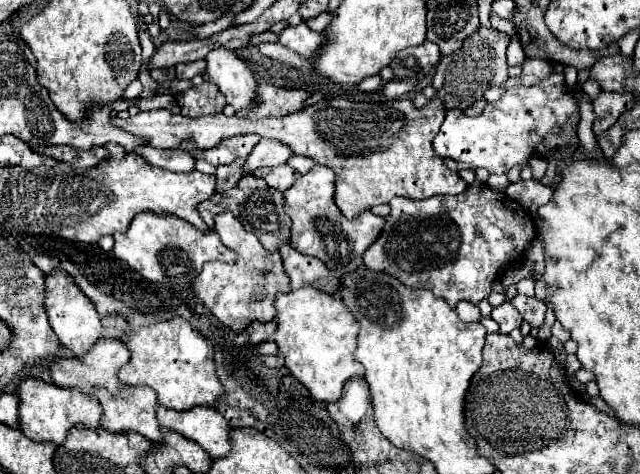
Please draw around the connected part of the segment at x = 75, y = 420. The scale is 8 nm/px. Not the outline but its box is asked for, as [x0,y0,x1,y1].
[17,378,101,444]

